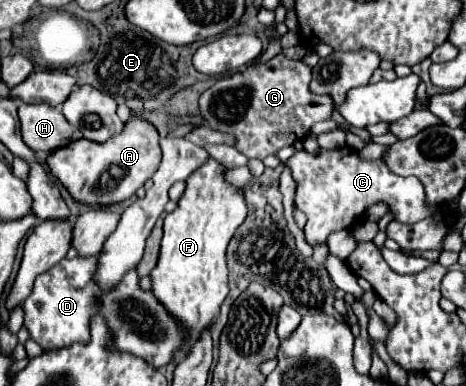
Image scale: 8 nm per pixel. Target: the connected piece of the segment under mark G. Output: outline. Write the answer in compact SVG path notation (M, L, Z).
M276 54L272 60L260 66L248 66L244 72L236 72L232 76L218 78L216 84L200 96L200 114L214 130L234 134L238 140L236 148L244 156L262 160L274 154L276 150L290 146L294 140L302 138L304 134L308 134L314 122L328 120L332 110L336 110L330 96L318 96L308 90L310 80L312 80L312 68L308 64L304 64L302 60L290 60L284 54Z

